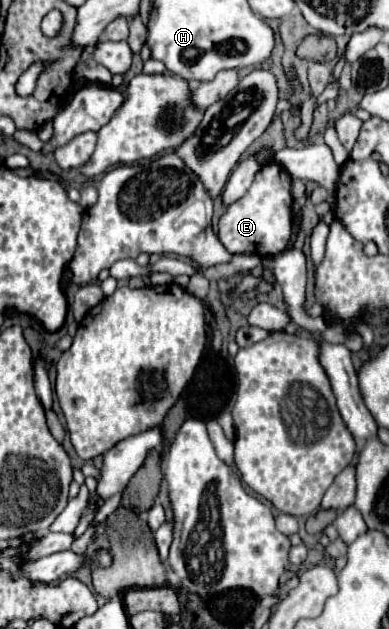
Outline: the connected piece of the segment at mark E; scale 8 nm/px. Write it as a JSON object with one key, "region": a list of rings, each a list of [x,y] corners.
{"region":[[[271,162],[263,166],[249,192],[231,204],[219,220],[219,240],[231,254],[257,254],[257,256],[275,256],[289,248],[289,240],[293,234],[291,226],[291,176],[279,164]]]}

